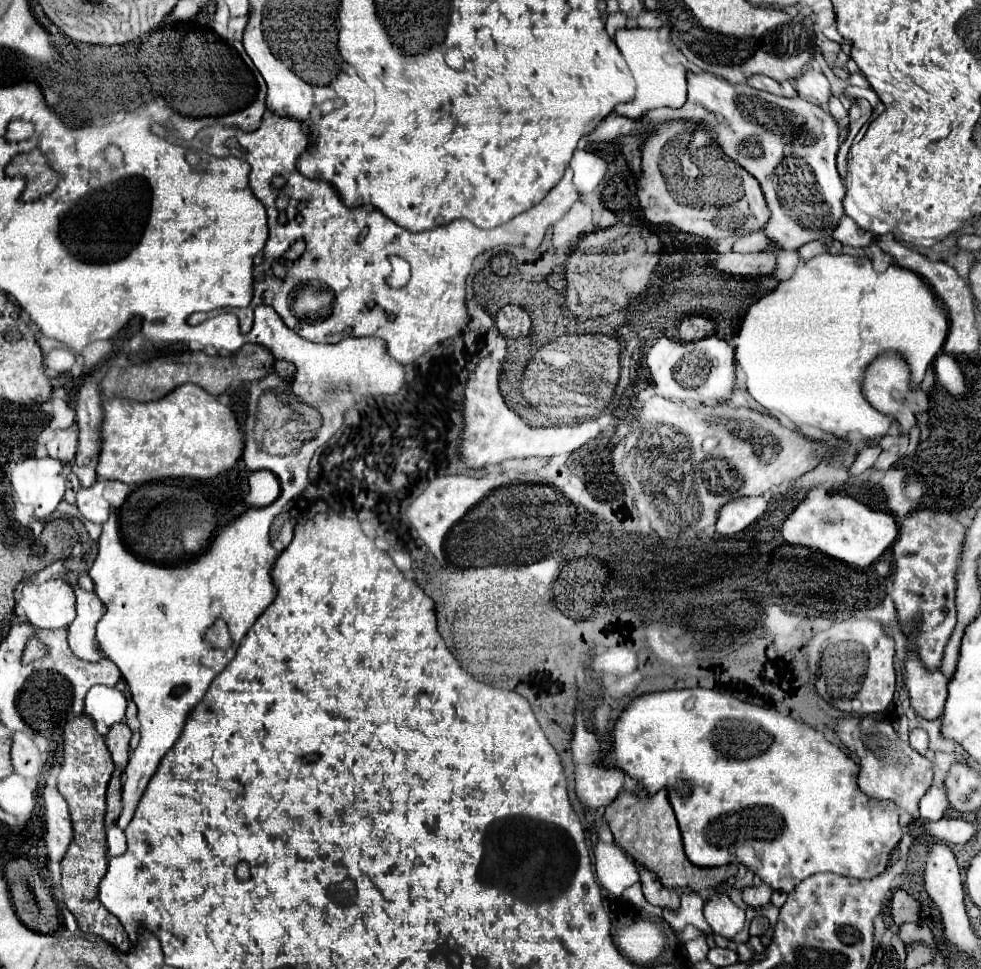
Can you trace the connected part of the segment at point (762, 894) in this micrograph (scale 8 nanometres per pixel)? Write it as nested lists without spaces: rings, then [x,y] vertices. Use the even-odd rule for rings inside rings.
[[[765,884],[761,886],[747,886],[747,888],[741,888],[741,896],[743,896],[743,902],[751,908],[759,908],[759,906],[765,906],[769,904],[769,898],[771,898],[773,890]]]

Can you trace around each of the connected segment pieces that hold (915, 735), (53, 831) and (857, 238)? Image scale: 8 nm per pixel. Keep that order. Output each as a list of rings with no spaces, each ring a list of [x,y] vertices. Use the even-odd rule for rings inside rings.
[[[915,728],[915,730],[911,732],[911,736],[909,736],[909,744],[911,744],[911,748],[917,750],[919,754],[923,754],[923,756],[929,754],[929,750],[927,750],[927,734],[925,734],[925,730]]]
[[[45,786],[43,788],[43,802],[45,802],[45,844],[49,860],[61,860],[69,848],[73,838],[71,818],[67,804],[57,788]]]
[[[849,216],[841,218],[839,226],[833,232],[833,238],[839,240],[841,244],[847,244],[847,246],[853,246],[853,248],[865,248],[875,240],[875,236],[871,232],[861,230]]]

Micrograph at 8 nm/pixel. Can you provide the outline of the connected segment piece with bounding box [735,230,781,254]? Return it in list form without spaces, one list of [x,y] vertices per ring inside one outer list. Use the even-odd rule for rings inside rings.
[[[763,230],[747,234],[743,242],[737,242],[735,248],[739,252],[757,252],[757,250],[761,250],[761,252],[773,252],[773,254],[779,254],[781,252],[775,244],[771,244],[771,238],[765,238],[765,232]]]

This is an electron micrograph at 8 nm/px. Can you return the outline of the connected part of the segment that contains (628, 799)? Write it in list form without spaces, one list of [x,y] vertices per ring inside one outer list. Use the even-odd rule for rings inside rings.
[[[667,788],[659,790],[653,796],[639,798],[633,792],[623,790],[607,808],[605,808],[605,820],[613,832],[615,844],[623,848],[635,864],[641,864],[653,872],[657,872],[661,884],[671,888],[691,888],[693,892],[711,890],[721,882],[727,882],[737,874],[737,864],[725,864],[725,866],[713,866],[713,868],[701,868],[689,862],[689,858],[683,852],[681,846],[681,834],[677,828],[677,820],[673,814],[673,808],[667,800]]]

